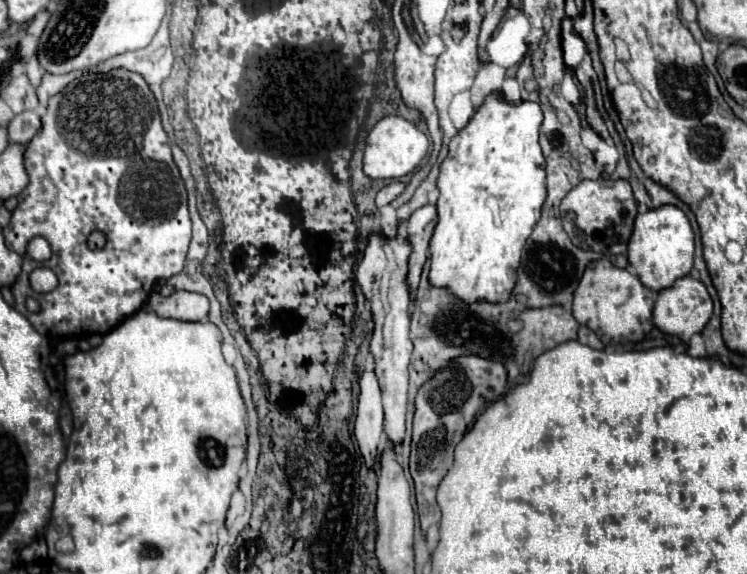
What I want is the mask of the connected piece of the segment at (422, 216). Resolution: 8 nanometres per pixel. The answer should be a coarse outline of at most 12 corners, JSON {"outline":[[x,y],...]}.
{"outline":[[436,206],[418,208],[406,222],[412,244],[408,284],[416,290],[436,226]]}

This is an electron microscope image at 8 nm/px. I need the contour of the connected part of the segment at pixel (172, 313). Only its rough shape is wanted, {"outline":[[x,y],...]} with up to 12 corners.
{"outline":[[194,292],[152,294],[144,306],[160,318],[200,322],[208,298]]}

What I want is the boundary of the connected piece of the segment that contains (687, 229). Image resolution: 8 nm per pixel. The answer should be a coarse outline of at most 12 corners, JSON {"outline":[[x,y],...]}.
{"outline":[[662,206],[636,216],[628,244],[634,274],[666,290],[690,274],[694,232]]}

